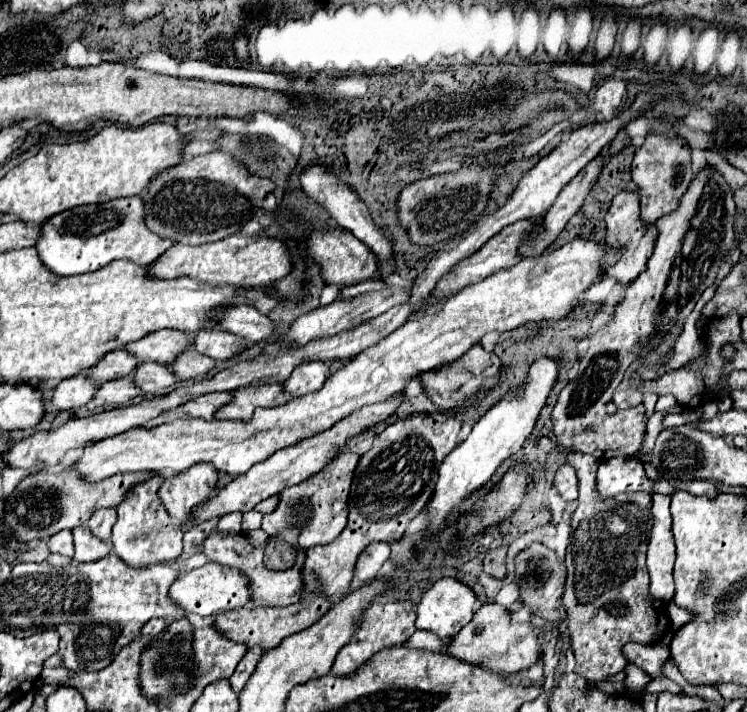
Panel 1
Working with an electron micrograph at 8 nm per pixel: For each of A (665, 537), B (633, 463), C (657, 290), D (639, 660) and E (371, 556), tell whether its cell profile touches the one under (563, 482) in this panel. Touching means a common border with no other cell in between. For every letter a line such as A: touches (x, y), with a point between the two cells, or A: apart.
A: touches (649, 574)
B: touches (616, 494)
C: touches (584, 453)
D: touches (636, 643)
E: apart

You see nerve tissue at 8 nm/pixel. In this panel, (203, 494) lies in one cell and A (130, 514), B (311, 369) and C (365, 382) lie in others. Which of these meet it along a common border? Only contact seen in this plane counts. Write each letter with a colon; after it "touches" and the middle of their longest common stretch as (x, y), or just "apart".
A: touches (160, 498)
B: apart
C: touches (193, 465)

